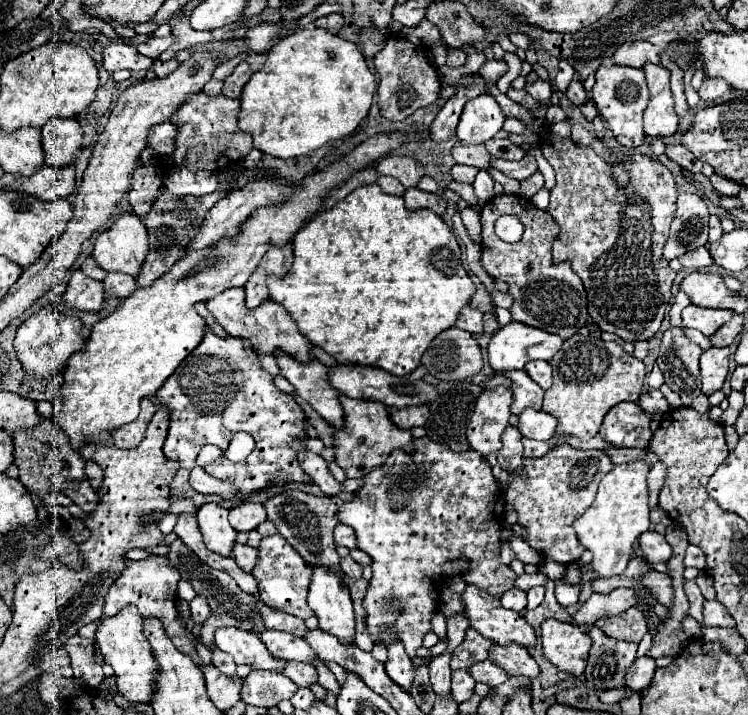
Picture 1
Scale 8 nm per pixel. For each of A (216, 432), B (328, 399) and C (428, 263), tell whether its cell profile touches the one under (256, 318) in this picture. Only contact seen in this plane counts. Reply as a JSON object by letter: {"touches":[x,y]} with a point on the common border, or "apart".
{"A":{"touches":[243,338]},"B":{"touches":[292,355]},"C":{"touches":[292,319]}}

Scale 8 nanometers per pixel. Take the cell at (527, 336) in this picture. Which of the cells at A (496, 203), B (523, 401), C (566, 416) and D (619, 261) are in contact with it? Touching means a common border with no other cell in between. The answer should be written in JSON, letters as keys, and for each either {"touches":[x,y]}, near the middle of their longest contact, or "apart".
{"A":{"touches":[538,328]},"B":{"touches":[509,369]},"C":{"touches":[556,351]},"D":"apart"}

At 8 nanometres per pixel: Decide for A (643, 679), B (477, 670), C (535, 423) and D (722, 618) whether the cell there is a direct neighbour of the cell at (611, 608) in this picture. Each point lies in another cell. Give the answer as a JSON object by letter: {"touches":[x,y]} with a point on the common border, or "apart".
{"A":"apart","B":"apart","C":"apart","D":"apart"}

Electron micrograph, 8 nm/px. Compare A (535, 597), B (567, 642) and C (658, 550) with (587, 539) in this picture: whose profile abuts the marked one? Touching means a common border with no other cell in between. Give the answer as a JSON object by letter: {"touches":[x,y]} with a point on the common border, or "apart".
{"A":"apart","B":"apart","C":{"touches":[639,536]}}

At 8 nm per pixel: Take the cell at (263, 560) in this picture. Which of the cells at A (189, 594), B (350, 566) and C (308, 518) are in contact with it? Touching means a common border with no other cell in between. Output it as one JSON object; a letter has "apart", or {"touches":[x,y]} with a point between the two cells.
{"A":"apart","B":"apart","C":{"touches":[294,548]}}

